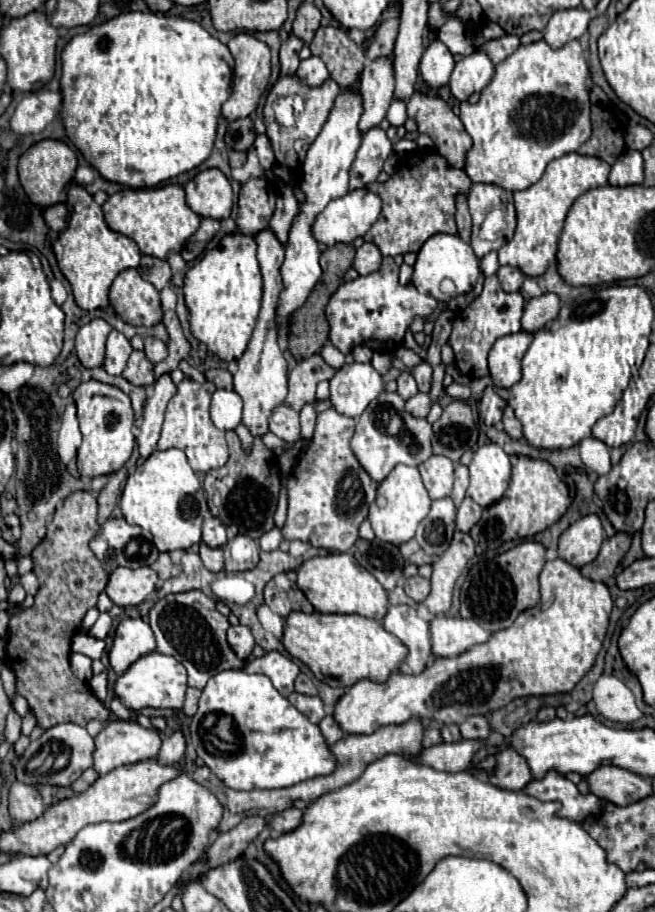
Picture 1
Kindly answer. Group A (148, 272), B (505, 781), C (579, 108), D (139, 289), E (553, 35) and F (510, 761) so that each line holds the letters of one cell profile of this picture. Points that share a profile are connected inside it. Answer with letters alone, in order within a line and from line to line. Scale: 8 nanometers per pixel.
A
B F
C
D
E

